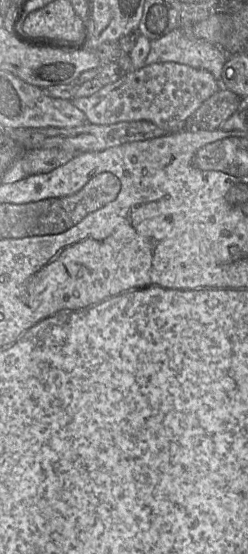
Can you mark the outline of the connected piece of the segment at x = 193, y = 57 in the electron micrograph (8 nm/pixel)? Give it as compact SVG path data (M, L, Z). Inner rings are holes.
M186 24L182 29L173 29L160 38L150 40L149 54L144 65L175 62L209 71L219 77L223 64L232 54L195 37L193 25Z

